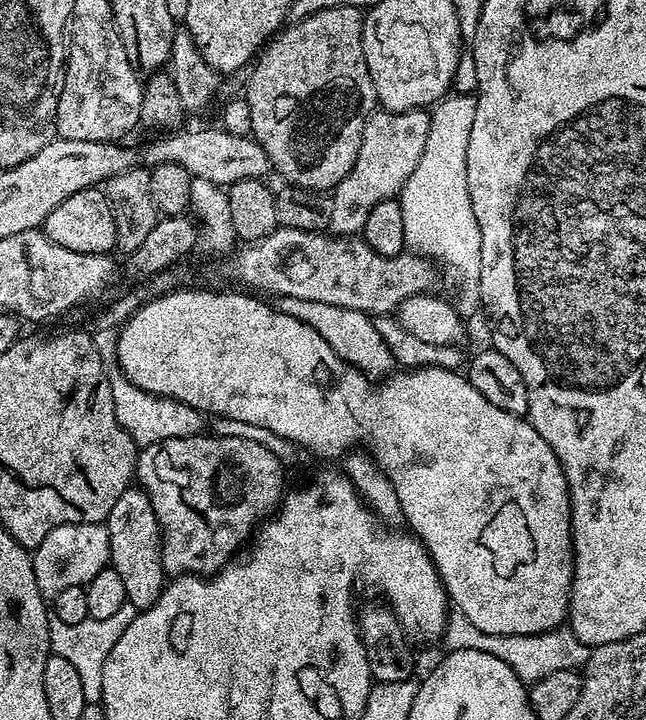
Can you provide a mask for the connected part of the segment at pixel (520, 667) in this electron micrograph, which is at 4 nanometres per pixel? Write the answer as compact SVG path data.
M459 614L453 615L445 624L442 642L447 645L449 651L474 649L491 654L510 666L526 684L533 684L547 674L557 673L558 670L575 671L583 667L590 651L589 645L577 638L571 629L562 626L538 635L492 635L478 630L468 619Z

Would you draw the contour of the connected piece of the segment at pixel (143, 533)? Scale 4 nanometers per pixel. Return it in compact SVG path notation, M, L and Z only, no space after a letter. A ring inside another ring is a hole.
M130 486L114 502L106 521L110 538L110 567L122 578L126 586L126 598L137 610L143 610L156 603L164 590L166 573L160 553L160 527L150 506L150 498L139 486Z

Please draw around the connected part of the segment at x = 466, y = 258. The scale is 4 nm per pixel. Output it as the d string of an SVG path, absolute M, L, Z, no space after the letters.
M461 47L452 88L468 92L468 96L449 94L431 109L428 117L430 130L426 134L422 158L418 158L414 174L410 174L398 197L402 206L402 226L406 226L405 249L431 260L433 265L444 264L449 278L456 280L460 287L461 309L480 304L482 234L478 218L474 218L474 210L470 206L466 174L466 146L470 146L470 126L474 126L476 109L476 97L472 93L475 93L477 86L478 66L474 66L474 54L471 47Z

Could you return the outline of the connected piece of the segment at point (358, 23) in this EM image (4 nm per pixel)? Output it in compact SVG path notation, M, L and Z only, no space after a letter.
M338 6L334 10L322 10L304 20L289 23L268 41L247 73L246 99L250 106L251 139L257 140L262 150L266 150L272 172L280 175L285 185L311 192L331 193L338 182L350 174L358 158L362 130L378 108L374 82L362 50L364 17L361 9Z

